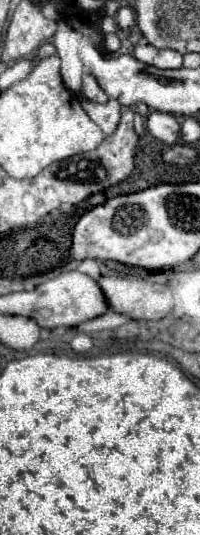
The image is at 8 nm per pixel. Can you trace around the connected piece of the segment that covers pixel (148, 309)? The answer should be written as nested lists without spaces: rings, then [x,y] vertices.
[[[100,277],[98,285],[108,301],[108,305],[130,319],[162,319],[172,311],[174,299],[166,285],[150,283],[144,279],[124,279],[124,277]]]

